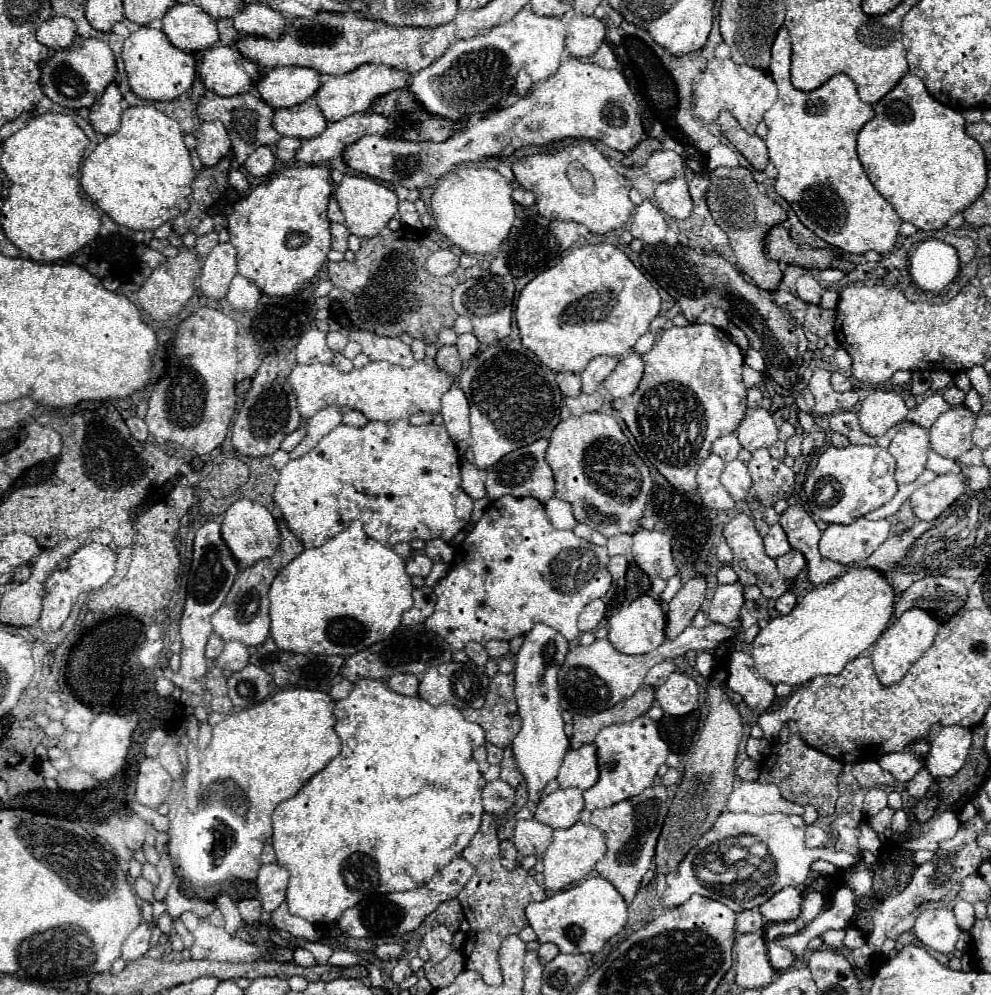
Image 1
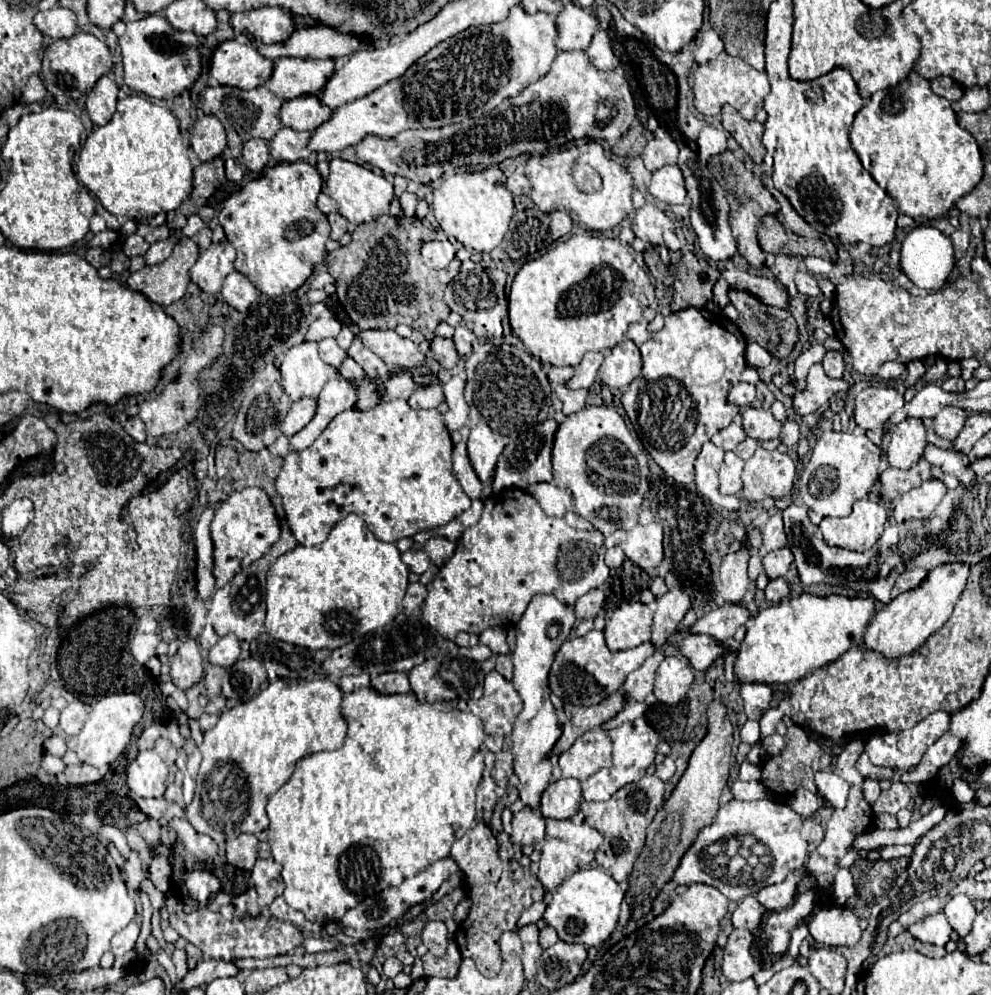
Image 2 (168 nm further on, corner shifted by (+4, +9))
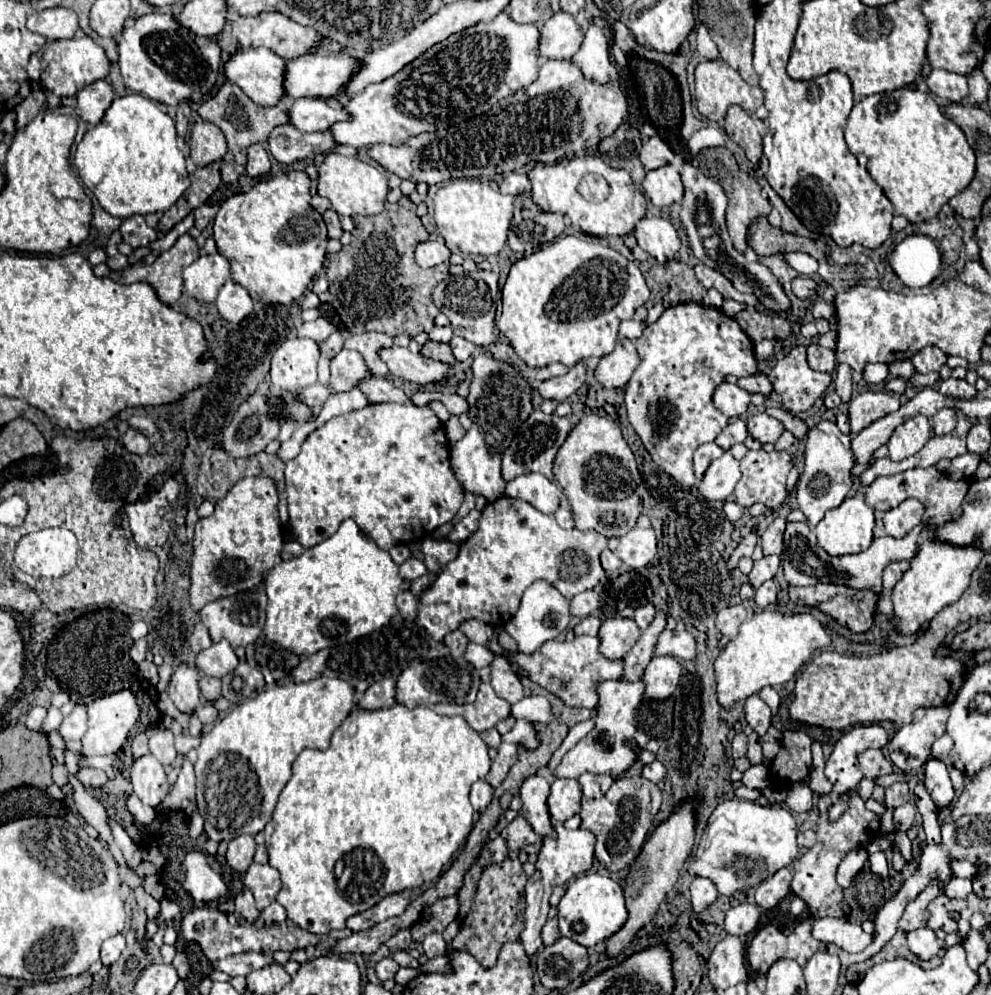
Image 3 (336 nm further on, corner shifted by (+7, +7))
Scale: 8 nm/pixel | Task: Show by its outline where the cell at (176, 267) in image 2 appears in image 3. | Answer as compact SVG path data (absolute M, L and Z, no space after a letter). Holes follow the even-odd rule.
M183 234L169 250L161 252L157 260L147 266L147 264L131 264L123 270L123 284L133 284L133 282L147 282L155 288L159 300L163 304L175 304L183 292L183 278L181 272L185 266L191 262L199 260L199 246L197 242L189 236Z

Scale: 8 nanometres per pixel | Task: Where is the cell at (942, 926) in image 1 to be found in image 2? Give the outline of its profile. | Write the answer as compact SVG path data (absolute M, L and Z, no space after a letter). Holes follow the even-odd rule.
M944 912L926 916L924 920L912 924L908 930L920 942L928 942L928 944L936 944L936 946L946 946L946 942L950 940L950 934L952 934L952 926L948 924Z

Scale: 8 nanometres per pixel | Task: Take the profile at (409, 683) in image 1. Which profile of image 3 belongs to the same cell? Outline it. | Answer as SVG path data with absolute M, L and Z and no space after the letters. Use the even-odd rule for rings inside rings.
M383 678L367 688L363 698L359 700L359 708L363 710L383 710L395 704L395 680Z

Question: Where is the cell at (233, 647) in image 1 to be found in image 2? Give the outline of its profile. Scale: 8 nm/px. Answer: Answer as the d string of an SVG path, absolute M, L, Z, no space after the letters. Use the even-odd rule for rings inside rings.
M228 634L228 636L220 638L214 648L210 648L208 660L210 660L210 664L228 668L238 660L238 656L240 656L240 640L236 636Z

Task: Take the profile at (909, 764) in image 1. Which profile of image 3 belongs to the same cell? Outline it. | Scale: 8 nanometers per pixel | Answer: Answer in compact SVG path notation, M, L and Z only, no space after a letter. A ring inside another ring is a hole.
M949 706L919 708L913 720L899 728L899 732L889 740L889 756L893 764L903 772L913 772L921 768L929 754L931 744L945 734L949 718Z

